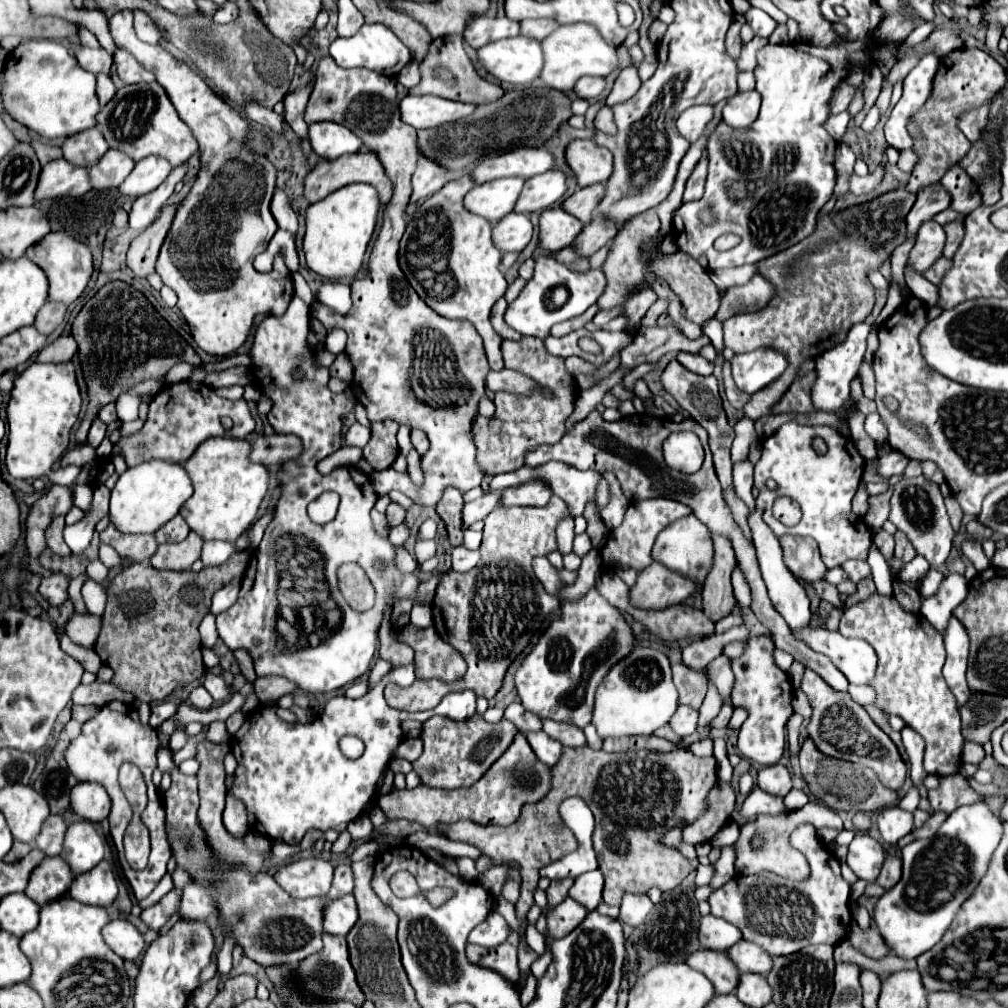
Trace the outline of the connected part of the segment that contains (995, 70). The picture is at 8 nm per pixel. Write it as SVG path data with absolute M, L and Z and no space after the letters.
M964 47L940 61L932 83L932 95L918 111L918 115L912 117L912 121L922 127L924 137L920 141L914 141L914 151L918 153L920 161L912 171L910 183L906 185L910 193L918 193L922 187L938 183L944 173L970 151L970 141L956 127L956 119L960 113L988 103L998 93L998 89L1004 87L1005 72L1004 67L992 55L978 47Z

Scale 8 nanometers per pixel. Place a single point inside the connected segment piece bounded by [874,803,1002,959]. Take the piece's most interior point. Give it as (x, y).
(941, 872)

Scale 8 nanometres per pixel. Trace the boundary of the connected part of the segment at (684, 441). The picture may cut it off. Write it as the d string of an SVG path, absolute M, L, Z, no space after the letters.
M672 433L664 441L664 459L672 469L694 473L702 465L704 449L694 433Z

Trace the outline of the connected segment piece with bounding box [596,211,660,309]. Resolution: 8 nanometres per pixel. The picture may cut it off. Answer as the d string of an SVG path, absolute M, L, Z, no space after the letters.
M648 211L636 215L634 219L626 221L626 223L620 227L618 235L616 235L614 241L610 243L610 255L608 255L608 259L606 259L604 265L602 265L608 283L606 283L606 289L604 289L604 293L600 295L600 299L598 299L598 303L596 303L600 309L612 309L612 307L616 307L616 305L622 305L622 303L628 299L628 295L644 281L642 245L646 243L646 239L656 237L658 231L660 231L660 219L658 219L658 215L648 215Z

